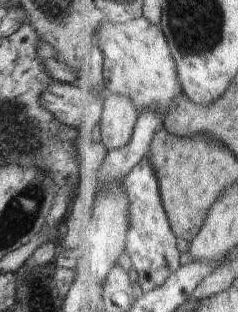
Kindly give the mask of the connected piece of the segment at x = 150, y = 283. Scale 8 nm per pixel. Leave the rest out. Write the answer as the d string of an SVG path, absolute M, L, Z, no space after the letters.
M146 157L127 176L128 194L132 196L132 214L134 224L130 232L130 242L127 252L134 261L134 266L140 273L140 284L145 292L162 288L182 265L182 250L178 248L178 236L174 230L170 212L166 208L162 191L162 182L158 176L158 168L151 157Z

